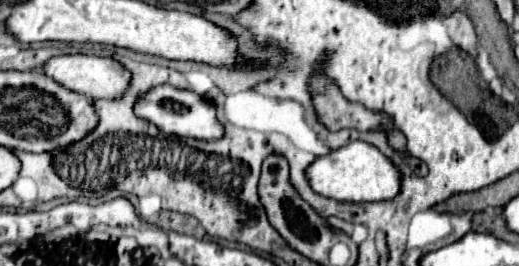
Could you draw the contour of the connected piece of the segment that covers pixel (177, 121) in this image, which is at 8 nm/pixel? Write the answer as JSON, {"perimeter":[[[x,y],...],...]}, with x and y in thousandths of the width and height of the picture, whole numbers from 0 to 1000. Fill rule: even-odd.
{"perimeter":[[[312,316],[289,331],[277,361],[266,368],[258,391],[258,429],[274,451],[289,451],[308,481],[316,504],[335,504],[347,519],[382,519],[382,526],[420,526],[432,504],[428,466],[416,444],[416,406],[408,383],[382,368],[374,346],[343,338],[335,323]]]}

